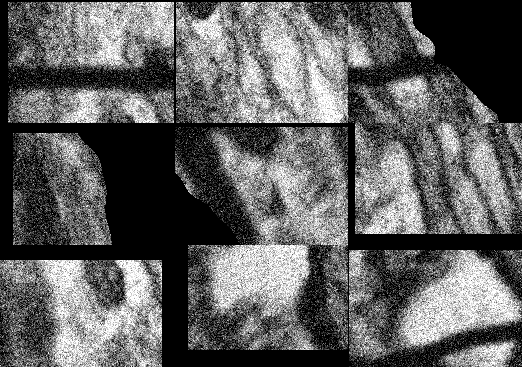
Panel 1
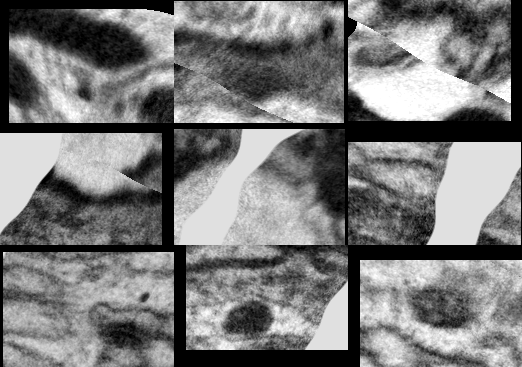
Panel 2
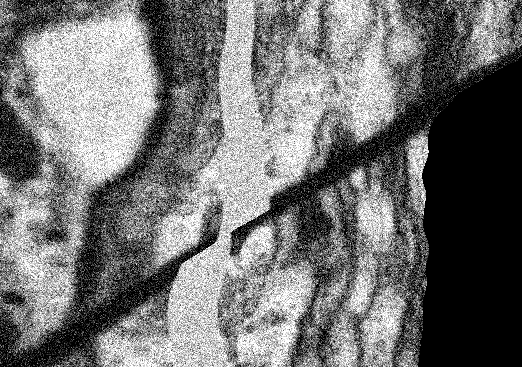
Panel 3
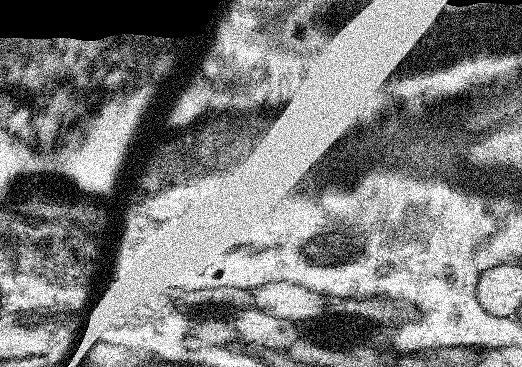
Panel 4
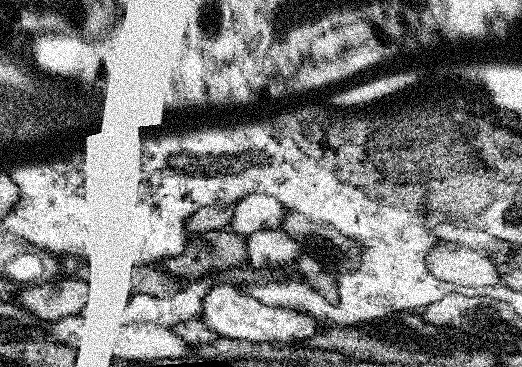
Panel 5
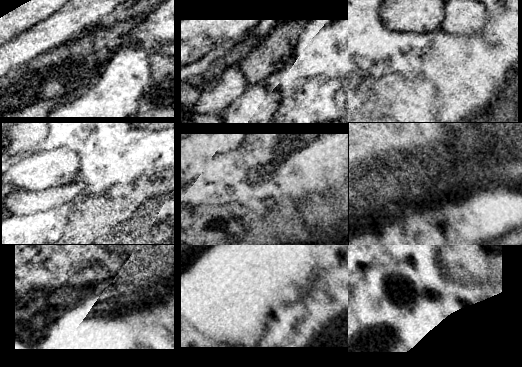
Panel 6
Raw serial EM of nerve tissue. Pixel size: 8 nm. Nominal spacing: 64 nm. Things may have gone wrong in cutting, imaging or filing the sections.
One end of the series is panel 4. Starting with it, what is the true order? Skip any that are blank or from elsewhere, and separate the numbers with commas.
4, 2, 1, 3, 5, 6

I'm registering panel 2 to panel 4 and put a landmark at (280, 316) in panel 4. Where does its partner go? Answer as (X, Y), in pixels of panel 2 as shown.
(389, 366)

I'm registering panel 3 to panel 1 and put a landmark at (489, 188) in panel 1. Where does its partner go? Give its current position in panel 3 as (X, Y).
(370, 365)

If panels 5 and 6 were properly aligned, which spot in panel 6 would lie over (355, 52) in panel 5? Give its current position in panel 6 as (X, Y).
(262, 330)

